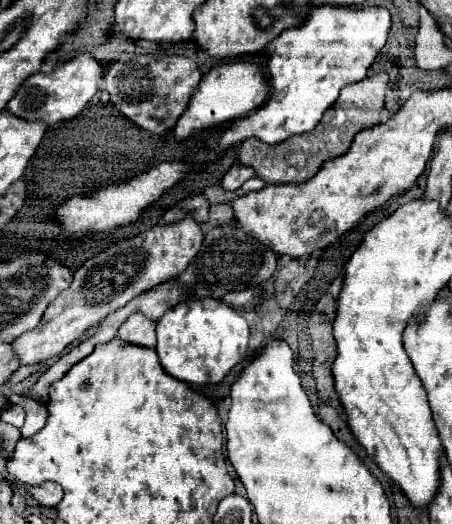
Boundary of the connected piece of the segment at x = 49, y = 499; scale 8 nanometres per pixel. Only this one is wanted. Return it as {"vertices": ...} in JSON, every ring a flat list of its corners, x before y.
{"vertices":[[56,482,29,487,29,492,42,506,58,506,58,502,62,500,62,488]]}

